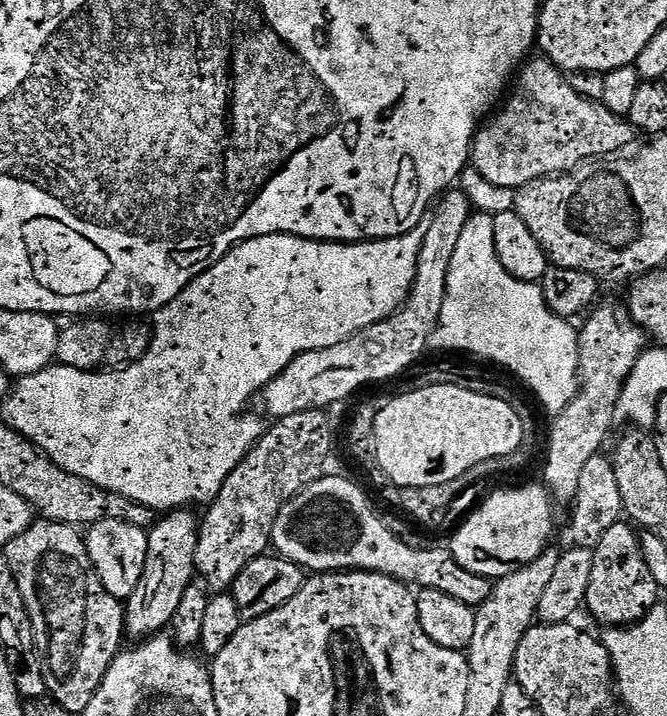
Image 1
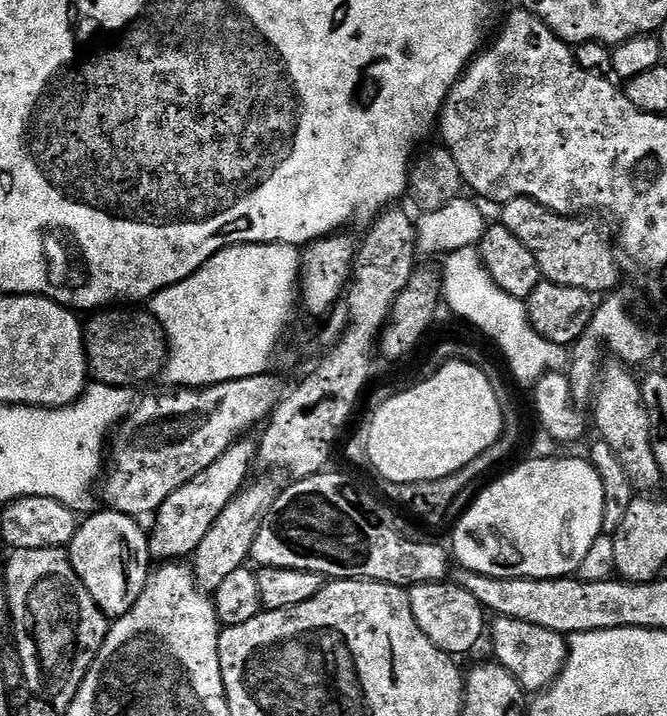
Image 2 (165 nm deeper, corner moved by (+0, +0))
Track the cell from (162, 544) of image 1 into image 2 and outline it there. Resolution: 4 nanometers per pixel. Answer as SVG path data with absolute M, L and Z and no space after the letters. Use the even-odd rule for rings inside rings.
M241 438L218 458L206 470L202 470L186 486L174 490L166 502L154 513L156 529L150 532L150 552L153 557L188 558L193 555L198 545L210 532L215 520L226 509L228 503L249 483L248 471L252 468L252 460L257 459L258 444L255 439Z

